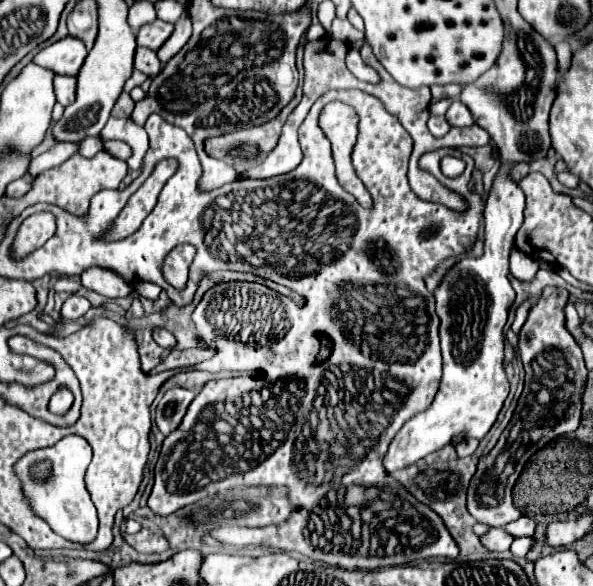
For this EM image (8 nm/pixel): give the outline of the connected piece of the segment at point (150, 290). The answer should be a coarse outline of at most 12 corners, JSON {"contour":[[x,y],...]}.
{"contour":[[156,283],[134,285],[140,295],[156,299],[162,291]]}

